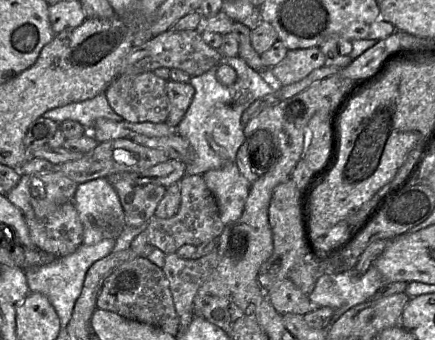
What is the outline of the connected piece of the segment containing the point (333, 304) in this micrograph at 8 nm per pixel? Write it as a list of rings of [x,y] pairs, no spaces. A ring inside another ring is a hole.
[[[375,265],[363,275],[354,268],[341,274],[322,275],[308,298],[317,307],[334,310],[332,324],[348,309],[371,299],[384,283]]]

